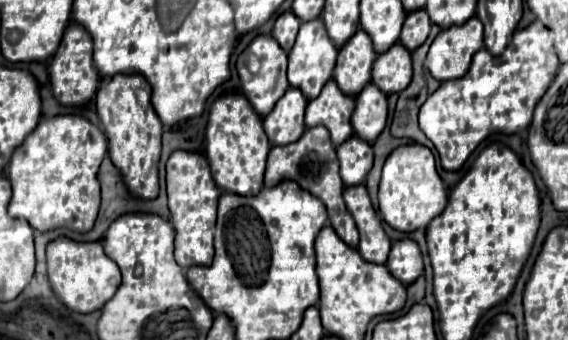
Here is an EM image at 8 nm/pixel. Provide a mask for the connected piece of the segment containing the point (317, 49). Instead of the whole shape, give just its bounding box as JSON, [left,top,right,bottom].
[288,18,336,100]

